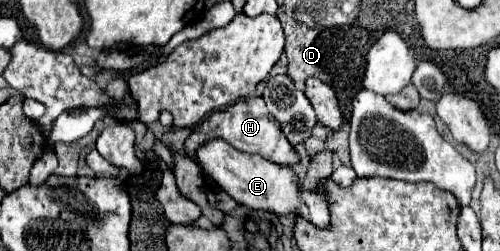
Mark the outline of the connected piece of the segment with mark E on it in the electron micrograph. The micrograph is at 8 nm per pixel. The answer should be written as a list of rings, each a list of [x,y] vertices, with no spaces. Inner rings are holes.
[[[213,138],[207,144],[203,144],[195,152],[195,160],[201,164],[203,172],[207,176],[211,176],[235,202],[239,202],[247,208],[269,210],[269,212],[283,214],[283,216],[295,212],[295,214],[311,220],[319,228],[327,228],[327,224],[329,224],[325,194],[319,192],[317,188],[313,188],[309,192],[301,192],[295,172],[287,166],[269,162],[269,160],[261,158],[259,154],[245,154],[245,152],[233,148],[231,144],[227,144],[223,138]]]

